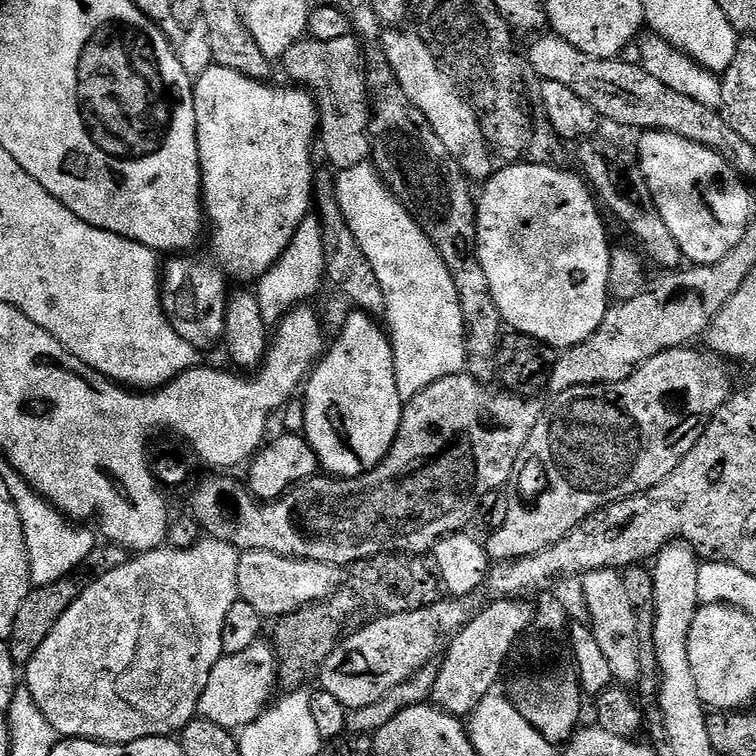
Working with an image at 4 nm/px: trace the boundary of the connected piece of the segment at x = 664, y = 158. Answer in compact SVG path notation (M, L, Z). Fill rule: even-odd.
M644 132L641 137L638 154L636 153L640 171L655 198L659 213L665 219L670 234L678 242L685 259L693 265L721 261L730 250L738 246L752 218L750 194L744 186L745 181L720 154L700 143L690 142L689 139L669 132Z

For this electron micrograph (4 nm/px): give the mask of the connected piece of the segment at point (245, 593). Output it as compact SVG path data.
M262 550L240 552L238 562L240 599L250 602L250 606L265 618L285 616L296 608L317 604L319 600L333 596L344 583L344 577L345 573L335 564L295 560L292 556L279 556Z

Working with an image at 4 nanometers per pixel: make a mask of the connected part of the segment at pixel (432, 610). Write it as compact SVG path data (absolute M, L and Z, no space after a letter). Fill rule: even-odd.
M460 598L444 599L437 599L436 603L422 610L393 616L377 615L353 636L345 635L330 658L326 658L320 671L319 687L334 694L334 698L338 698L338 702L342 702L342 706L349 710L370 706L390 694L394 686L406 682L406 678L433 663L441 655L446 638L459 632L468 623L470 611L464 605L467 603Z

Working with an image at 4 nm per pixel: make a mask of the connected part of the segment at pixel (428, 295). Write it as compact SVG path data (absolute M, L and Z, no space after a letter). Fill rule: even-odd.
M371 163L345 168L337 176L340 177L335 177L334 183L342 214L346 214L346 222L358 246L362 246L362 254L366 254L370 266L374 266L374 274L378 274L378 286L382 286L382 294L386 294L386 328L396 353L398 394L407 402L426 390L426 386L447 376L461 375L465 371L468 355L464 345L464 323L458 290L454 290L454 278L450 270L446 270L446 262L442 262L428 235L420 229L412 213L386 187L384 179Z

